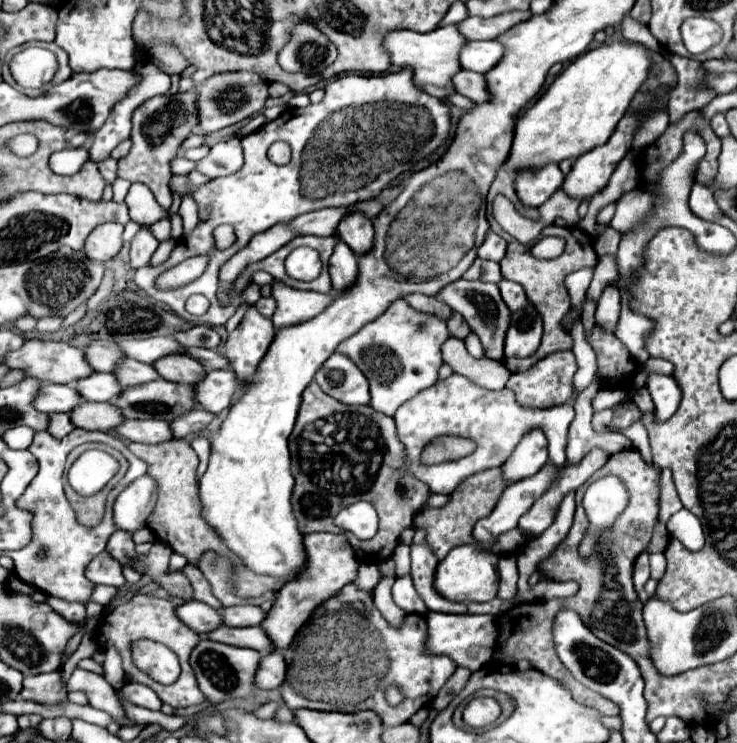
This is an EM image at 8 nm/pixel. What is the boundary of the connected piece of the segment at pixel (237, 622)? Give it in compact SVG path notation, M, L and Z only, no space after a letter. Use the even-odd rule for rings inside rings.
M239 605L239 607L227 607L221 611L223 619L231 627L253 627L261 625L263 619L267 617L267 611L255 605Z

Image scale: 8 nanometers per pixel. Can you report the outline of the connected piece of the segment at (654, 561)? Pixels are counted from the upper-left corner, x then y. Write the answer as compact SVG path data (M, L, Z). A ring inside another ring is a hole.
M664 553L651 554L651 578L660 580L665 573L666 565Z

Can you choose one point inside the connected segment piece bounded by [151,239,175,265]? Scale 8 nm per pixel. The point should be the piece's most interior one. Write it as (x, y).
(164, 249)

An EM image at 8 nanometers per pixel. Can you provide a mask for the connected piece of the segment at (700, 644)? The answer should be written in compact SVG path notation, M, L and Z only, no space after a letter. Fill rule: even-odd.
M653 595L649 599L649 603L643 607L643 619L645 619L645 627L647 627L647 639L649 639L649 657L661 675L673 677L687 669L683 665L691 665L691 663L687 663L687 659L683 659L683 657L687 657L685 653L681 653L683 649L695 649L695 653L689 653L689 655L701 655L701 653L711 655L711 649L713 649L711 607L697 607L689 613L677 613L671 605L659 601ZM677 665L681 665L681 667L677 667Z

